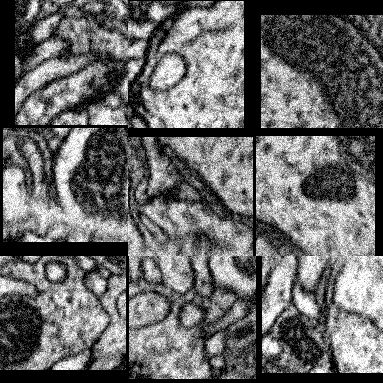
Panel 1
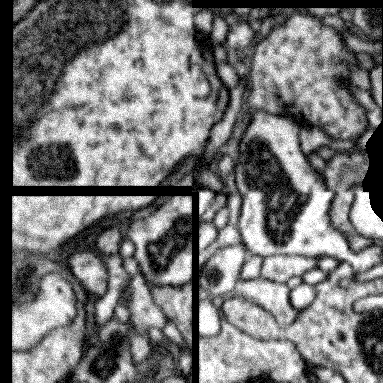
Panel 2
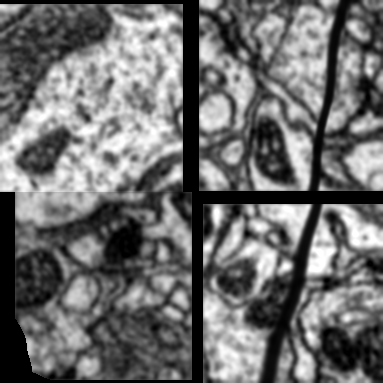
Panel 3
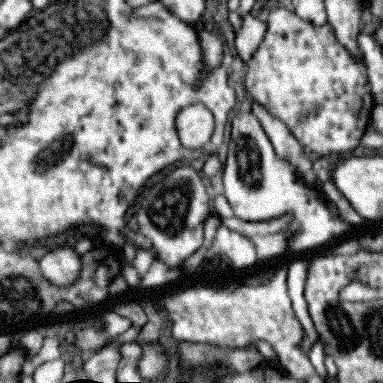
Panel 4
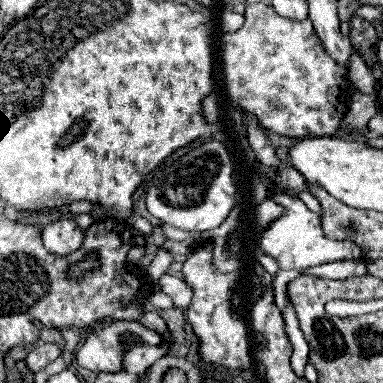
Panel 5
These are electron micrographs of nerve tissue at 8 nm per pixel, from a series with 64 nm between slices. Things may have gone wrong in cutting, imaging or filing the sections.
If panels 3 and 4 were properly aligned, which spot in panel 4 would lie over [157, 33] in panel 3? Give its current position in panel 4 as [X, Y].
[160, 38]

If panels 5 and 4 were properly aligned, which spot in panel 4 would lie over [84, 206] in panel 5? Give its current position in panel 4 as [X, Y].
[76, 226]

